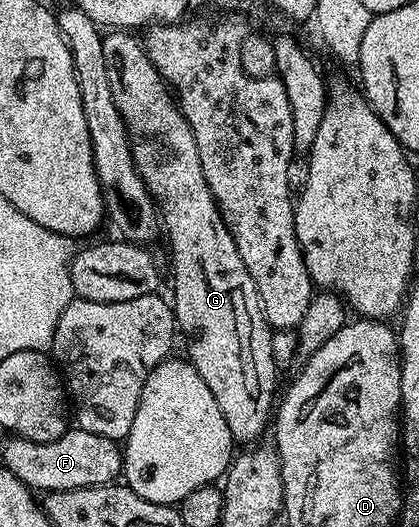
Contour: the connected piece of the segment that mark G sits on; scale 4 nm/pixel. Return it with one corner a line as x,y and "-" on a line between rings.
114,29
102,35
104,64
108,71
109,88
112,89
112,97
115,99
116,109
122,114
123,123
126,126
135,168
143,179
144,185
150,191
154,206
157,208
157,214
160,216
161,226
164,228
164,237
166,233
166,239
170,242
170,263
174,266
174,299
172,298
172,306
177,326
181,330
183,327
190,334
188,362
196,369
196,373
200,373
200,377
204,377
204,385
208,385
208,389
212,389
212,397
216,397
216,405
220,405
220,413
224,413
224,421
228,421
228,429
232,433
234,440
239,444
246,443
242,445
250,445
255,441
261,440
258,438
261,437
262,430
265,427
267,430
268,424
272,419
272,408
276,403
276,395
274,399
276,368
272,359
272,341
270,340
272,329
266,323
256,285
252,281
248,269
244,269
244,261
240,261
240,253
236,249
236,241
231,237
230,228
223,221
222,214
218,212
218,202
214,200
214,194
208,189
208,181
204,177
204,169
200,165
200,149
196,149
196,137
192,133
188,121
182,116
175,96
168,90
166,80
162,78
162,74
156,70
153,61
148,57
143,40
139,36
137,39
134,35
137,34
131,33
126,29

